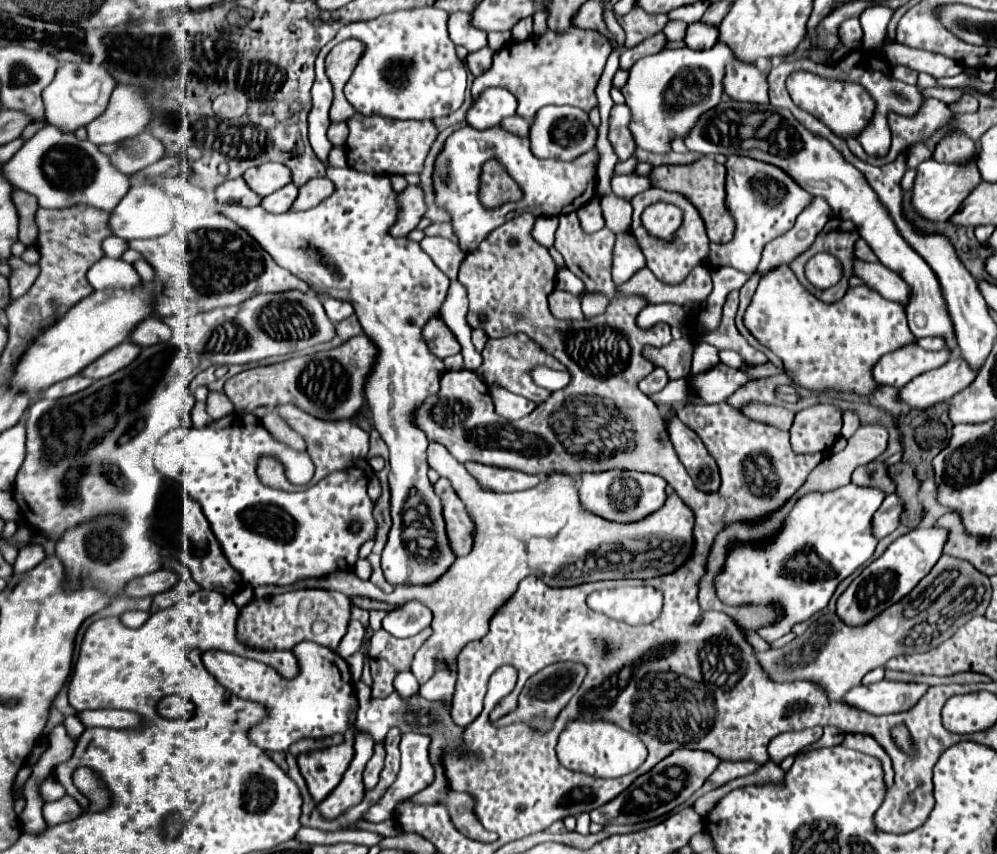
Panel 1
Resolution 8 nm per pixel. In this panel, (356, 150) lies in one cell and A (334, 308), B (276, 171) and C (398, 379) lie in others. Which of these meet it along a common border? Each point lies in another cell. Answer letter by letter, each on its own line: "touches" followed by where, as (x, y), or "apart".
A: apart
B: apart
C: touches (367, 172)

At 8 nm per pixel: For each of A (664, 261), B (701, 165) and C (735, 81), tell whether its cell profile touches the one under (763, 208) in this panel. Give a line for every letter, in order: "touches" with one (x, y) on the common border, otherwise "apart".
A: touches (707, 253)
B: touches (726, 209)
C: apart

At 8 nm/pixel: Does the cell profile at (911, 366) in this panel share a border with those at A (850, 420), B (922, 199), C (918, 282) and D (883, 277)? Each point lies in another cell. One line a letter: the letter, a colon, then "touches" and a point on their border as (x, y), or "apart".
A: apart
B: apart
C: touches (948, 349)
D: apart

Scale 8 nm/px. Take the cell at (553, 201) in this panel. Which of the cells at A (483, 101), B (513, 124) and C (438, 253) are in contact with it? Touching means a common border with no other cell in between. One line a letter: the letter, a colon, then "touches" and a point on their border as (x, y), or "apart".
A: touches (482, 129)
B: touches (513, 133)
C: touches (460, 248)

